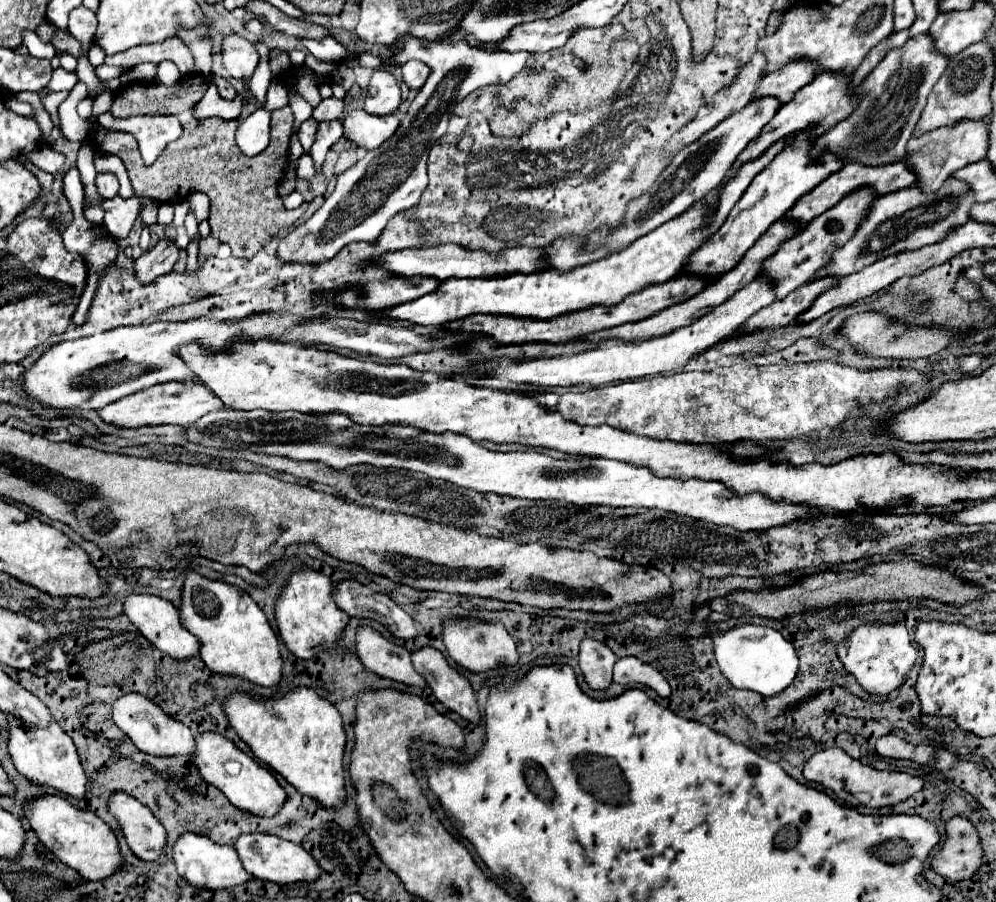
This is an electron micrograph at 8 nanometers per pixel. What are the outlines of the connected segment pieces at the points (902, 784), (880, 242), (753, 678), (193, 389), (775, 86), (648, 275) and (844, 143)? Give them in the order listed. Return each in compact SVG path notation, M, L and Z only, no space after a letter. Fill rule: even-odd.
M823 749L815 753L803 769L803 775L807 781L815 781L823 785L825 789L831 789L839 799L847 801L853 807L865 805L865 807L889 807L895 803L901 803L909 799L913 793L917 793L923 787L923 781L919 777L911 777L907 773L891 773L891 771L877 771L869 765L863 765L861 761L849 757L843 749Z
M947 177L939 191L935 193L923 193L917 185L905 187L893 193L887 193L885 197L877 199L873 203L873 209L869 211L869 217L861 223L861 229L857 229L857 235L837 253L833 253L829 265L817 273L815 279L825 275L851 275L861 271L863 267L879 261L881 257L905 251L905 249L917 249L929 243L937 243L945 237L945 233L951 227L957 227L971 219L971 207L975 205L975 197L971 187L955 177Z
M739 625L727 631L719 631L711 635L713 655L719 671L727 677L727 681L737 689L757 691L765 697L771 697L785 687L789 687L797 675L797 655L793 645L777 631L765 625Z
M161 383L139 393L127 395L115 403L105 405L99 415L105 423L121 425L121 427L143 427L143 425L191 425L207 413L223 411L225 405L219 397L211 393L209 387L201 383Z
M789 61L781 69L767 73L761 79L761 85L757 87L757 93L753 97L767 97L775 95L781 97L781 103L787 103L797 89L803 89L809 81L813 81L817 71L817 61Z
M789 137L775 141L761 157L743 163L729 181L721 183L713 189L717 195L717 209L709 209L709 197L695 201L681 217L673 217L665 225L653 229L651 233L633 241L621 253L611 253L601 261L593 261L589 265L581 265L571 271L541 271L541 273L513 273L513 275L499 275L499 277L481 277L481 279L445 279L439 283L437 291L427 293L419 299L401 303L399 307L391 307L385 315L393 319L405 319L417 325L445 325L457 319L465 319L477 313L489 315L511 315L511 317L533 317L533 319L549 319L561 313L587 309L591 305L617 305L617 301L625 299L629 293L643 289L651 283L667 281L675 277L683 265L689 261L693 249L699 249L717 229L725 223L731 209L741 199L749 183L761 169L765 169L781 149L789 143Z
M929 33L911 37L903 47L889 51L883 61L867 75L861 89L857 89L867 93L859 107L817 141L815 155L823 149L831 149L841 153L845 159L863 165L883 165L903 157L907 141L913 135L913 129L925 107L927 95L945 73L947 65L949 57L935 49L933 37Z

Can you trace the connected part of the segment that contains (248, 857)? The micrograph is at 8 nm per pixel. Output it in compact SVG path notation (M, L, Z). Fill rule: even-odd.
M243 833L237 837L233 849L237 851L243 869L255 879L273 881L273 883L295 883L295 881L313 881L321 873L317 861L311 857L311 853L307 853L301 845L285 841L277 835Z

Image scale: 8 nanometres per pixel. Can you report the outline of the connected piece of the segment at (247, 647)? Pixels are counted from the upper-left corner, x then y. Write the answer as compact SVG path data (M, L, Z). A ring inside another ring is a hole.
M189 571L181 589L181 603L177 607L181 625L199 639L199 657L215 673L241 675L257 685L271 687L281 679L281 653L275 631L265 613L257 607L249 593L243 593L225 581L201 577Z

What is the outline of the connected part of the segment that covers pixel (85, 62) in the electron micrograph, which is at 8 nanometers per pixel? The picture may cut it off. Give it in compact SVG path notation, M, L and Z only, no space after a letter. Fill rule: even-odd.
M81 53L81 57L79 57L75 73L77 73L77 77L89 87L89 91L95 91L97 95L101 95L101 93L105 91L105 89L101 87L101 81L97 79L97 75L95 75L95 71L93 71L93 65L89 63L89 59L87 59L85 53Z

